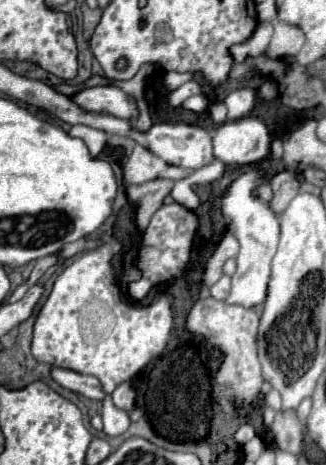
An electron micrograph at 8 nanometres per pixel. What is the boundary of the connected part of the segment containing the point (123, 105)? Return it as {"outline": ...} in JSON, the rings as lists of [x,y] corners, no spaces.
{"outline":[[[115,86],[83,88],[69,98],[87,112],[101,112],[101,114],[111,114],[117,118],[135,118],[137,116],[135,100],[129,98],[121,88],[115,88]]]}

